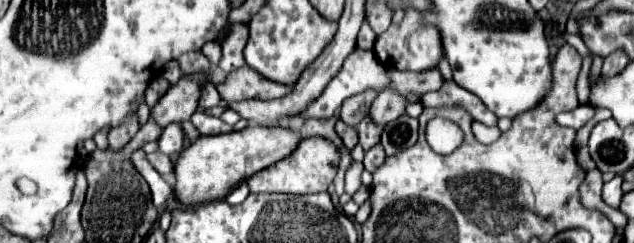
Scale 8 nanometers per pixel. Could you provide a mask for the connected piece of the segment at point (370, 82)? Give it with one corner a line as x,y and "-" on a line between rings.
356,48
342,64
340,72
336,74
336,78
332,78
332,82
324,88
324,92
314,100
310,102
300,114
298,118
302,120
310,120
310,118
316,118
316,120
330,120
336,110
340,108
340,104
348,98
348,96
354,96
354,94
360,94
364,92
366,88
374,88
376,92
384,90
384,86
388,86
388,76
384,74
384,66
380,64
380,60
376,58
376,54
372,50
362,50
362,48

